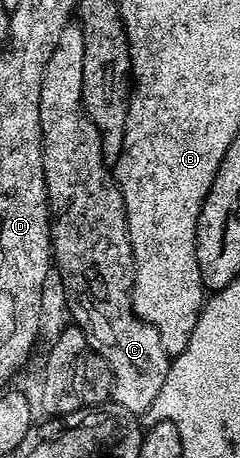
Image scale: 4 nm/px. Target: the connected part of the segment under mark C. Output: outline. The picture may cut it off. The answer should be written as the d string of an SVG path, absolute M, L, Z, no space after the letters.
M68 22L60 30L56 46L52 50L52 54L48 58L48 62L42 68L42 89L40 90L40 98L38 105L40 106L40 122L42 123L42 138L44 141L45 151L52 159L58 163L58 172L62 175L62 180L66 183L68 191L68 202L78 202L78 206L84 210L84 226L86 232L92 232L92 240L94 246L98 244L98 256L102 252L102 260L106 260L106 264L110 264L110 268L102 268L104 276L106 276L106 286L102 290L106 290L104 298L68 298L68 308L74 315L73 323L82 329L82 333L86 335L86 343L93 351L97 352L99 356L105 360L106 365L110 367L110 375L112 377L112 400L113 403L118 403L117 407L123 413L127 412L142 412L142 414L149 413L152 402L156 402L156 394L160 394L160 386L164 386L166 375L170 369L171 357L167 356L164 346L160 342L160 334L156 334L156 330L150 324L144 324L137 316L134 315L134 303L130 297L131 292L134 291L134 251L130 245L130 235L128 234L128 226L126 225L126 211L124 210L124 202L122 201L122 192L118 189L118 182L114 179L111 169L108 167L107 161L102 158L102 143L100 142L100 134L96 130L96 126L86 117L86 110L82 106L82 83L84 82L84 34L82 33L82 25L77 22Z

